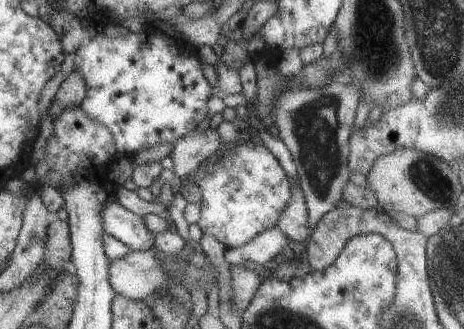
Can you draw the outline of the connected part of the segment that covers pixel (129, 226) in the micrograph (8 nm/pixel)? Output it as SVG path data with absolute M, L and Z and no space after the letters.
M116 202L104 204L100 218L103 233L116 238L130 251L146 251L153 247L153 234L144 228L142 217L125 210Z

